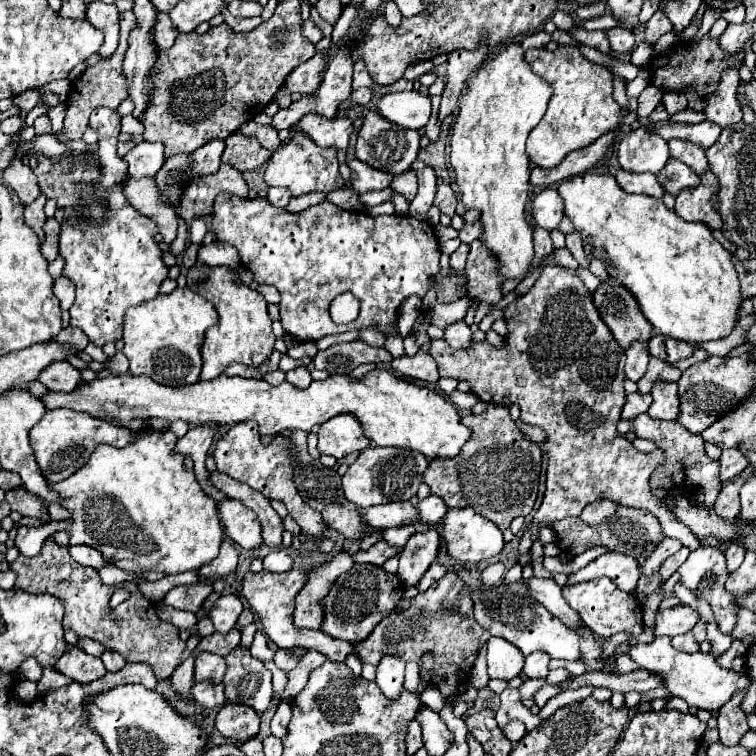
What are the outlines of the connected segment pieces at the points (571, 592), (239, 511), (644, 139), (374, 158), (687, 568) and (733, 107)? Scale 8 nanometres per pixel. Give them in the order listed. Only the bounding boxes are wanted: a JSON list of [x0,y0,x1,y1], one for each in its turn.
[[562,578,644,638],[218,498,264,550],[618,128,670,174],[356,110,420,174],[678,546,740,636],[704,70,742,128]]

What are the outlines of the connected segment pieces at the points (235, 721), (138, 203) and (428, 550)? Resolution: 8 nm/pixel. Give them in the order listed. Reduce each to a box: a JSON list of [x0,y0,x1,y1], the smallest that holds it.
[[216,704,260,742],[124,176,178,244],[396,526,440,586]]

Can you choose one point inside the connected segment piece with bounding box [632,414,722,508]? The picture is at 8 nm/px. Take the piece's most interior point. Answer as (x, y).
(682, 472)

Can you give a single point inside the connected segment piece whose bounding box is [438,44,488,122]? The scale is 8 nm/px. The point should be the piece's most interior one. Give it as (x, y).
(461, 63)

